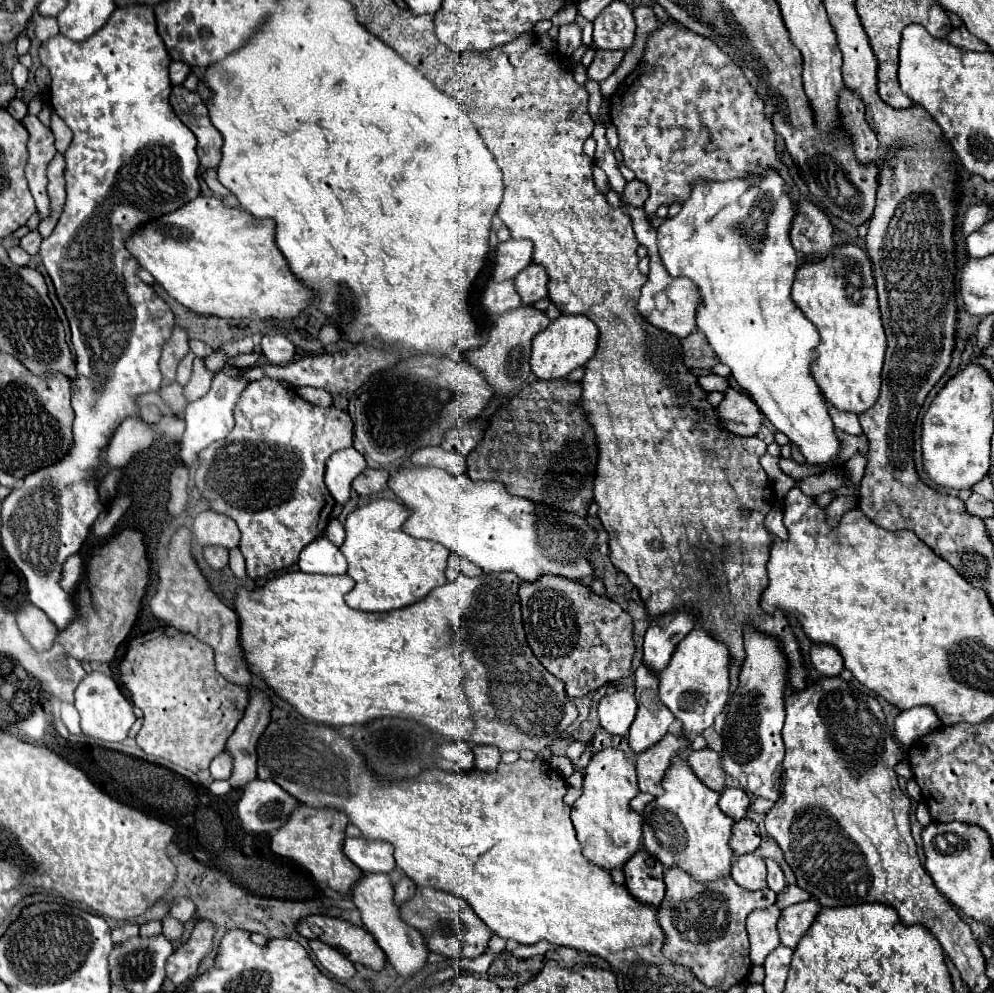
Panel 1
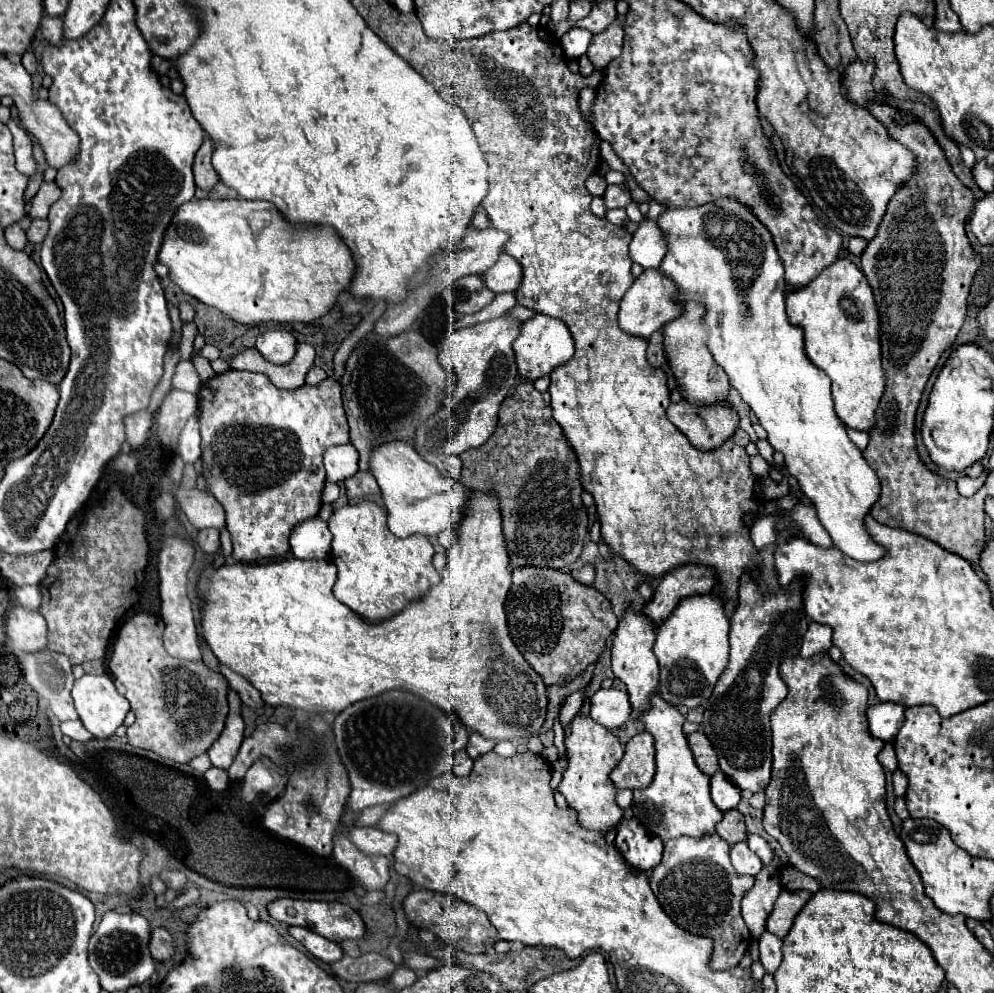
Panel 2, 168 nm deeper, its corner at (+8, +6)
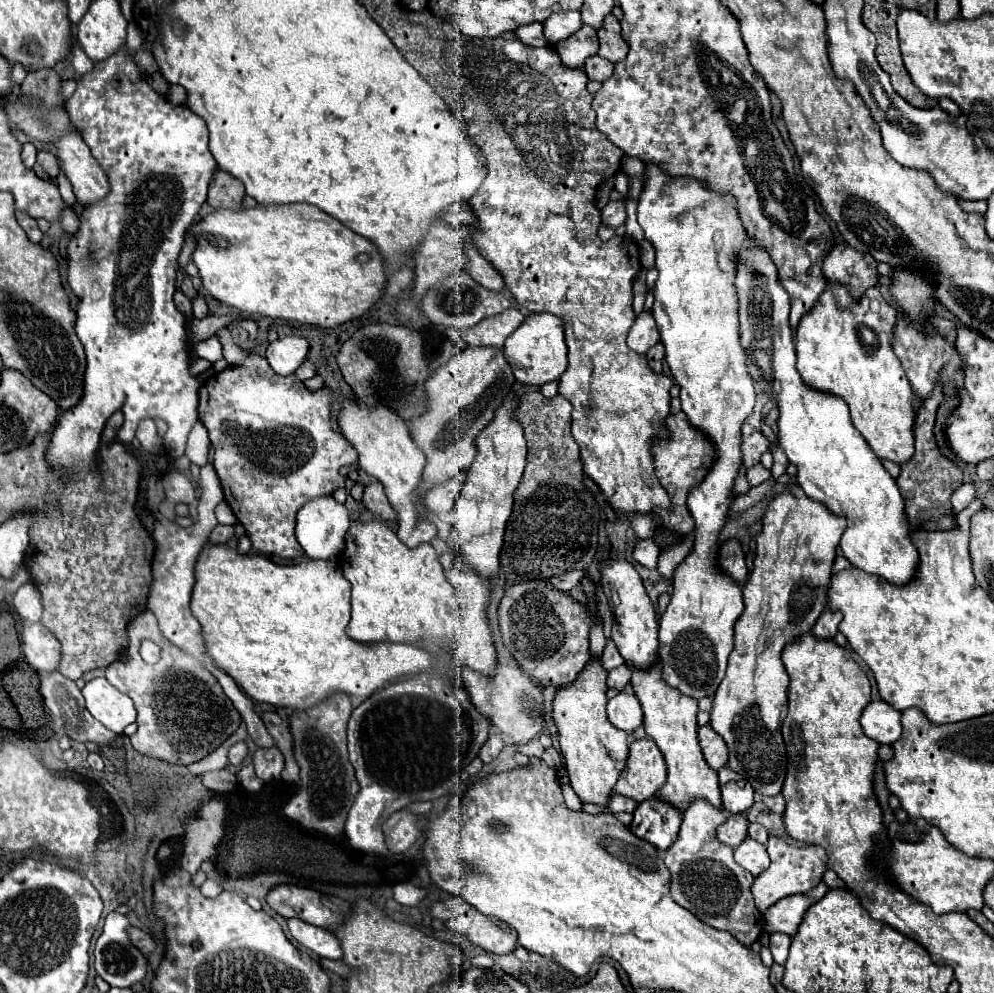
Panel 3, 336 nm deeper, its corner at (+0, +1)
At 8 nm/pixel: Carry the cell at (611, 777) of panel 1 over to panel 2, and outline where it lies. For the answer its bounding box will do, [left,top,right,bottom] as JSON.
[559,712,623,830]

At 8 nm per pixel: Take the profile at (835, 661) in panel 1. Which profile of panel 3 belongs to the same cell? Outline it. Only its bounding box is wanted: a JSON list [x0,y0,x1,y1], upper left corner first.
[813,609,841,639]

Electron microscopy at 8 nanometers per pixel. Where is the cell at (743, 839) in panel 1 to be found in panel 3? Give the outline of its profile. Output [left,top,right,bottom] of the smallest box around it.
[717,813,749,847]

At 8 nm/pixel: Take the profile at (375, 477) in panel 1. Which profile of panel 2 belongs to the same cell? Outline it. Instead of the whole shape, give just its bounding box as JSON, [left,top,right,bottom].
[345,472,379,498]

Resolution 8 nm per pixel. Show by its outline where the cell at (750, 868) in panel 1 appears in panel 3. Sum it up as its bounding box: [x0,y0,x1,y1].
[735,837,769,877]

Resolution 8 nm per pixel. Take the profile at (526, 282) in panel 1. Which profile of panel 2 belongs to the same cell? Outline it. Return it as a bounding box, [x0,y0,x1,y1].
[483,254,521,294]

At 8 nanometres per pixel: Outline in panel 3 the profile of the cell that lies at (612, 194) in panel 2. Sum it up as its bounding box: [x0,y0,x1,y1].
[601,199,627,227]

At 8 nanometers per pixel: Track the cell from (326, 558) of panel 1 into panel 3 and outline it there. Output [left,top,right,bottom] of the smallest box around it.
[295,497,349,559]

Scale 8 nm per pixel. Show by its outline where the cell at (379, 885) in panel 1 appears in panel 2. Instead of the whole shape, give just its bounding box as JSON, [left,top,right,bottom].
[333,690,469,890]

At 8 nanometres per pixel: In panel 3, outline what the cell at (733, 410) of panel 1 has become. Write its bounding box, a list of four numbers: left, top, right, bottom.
[653,411,715,535]

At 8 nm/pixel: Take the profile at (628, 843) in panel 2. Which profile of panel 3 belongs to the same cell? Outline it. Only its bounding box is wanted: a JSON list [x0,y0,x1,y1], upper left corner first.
[629,797,681,851]

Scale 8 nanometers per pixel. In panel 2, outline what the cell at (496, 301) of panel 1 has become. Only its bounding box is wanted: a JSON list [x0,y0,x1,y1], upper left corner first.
[453,276,495,314]

